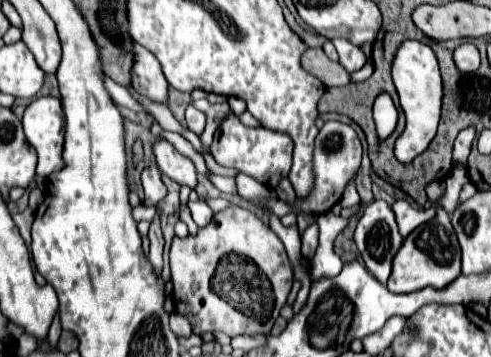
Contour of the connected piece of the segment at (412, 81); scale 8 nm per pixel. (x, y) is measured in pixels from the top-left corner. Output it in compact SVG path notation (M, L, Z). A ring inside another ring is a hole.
M405 40L397 54L395 54L395 86L401 98L401 106L407 116L405 132L395 142L395 158L399 162L411 162L415 156L419 156L429 142L433 140L439 124L439 112L441 112L441 98L443 98L443 86L441 86L441 72L435 52L429 44L419 40Z

